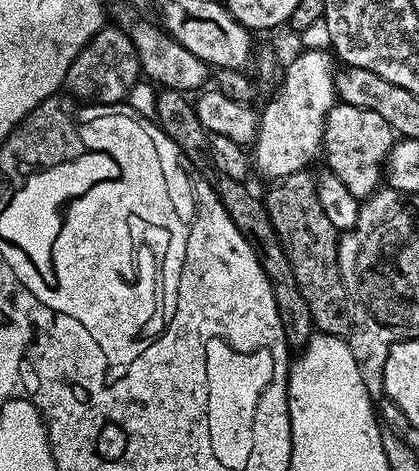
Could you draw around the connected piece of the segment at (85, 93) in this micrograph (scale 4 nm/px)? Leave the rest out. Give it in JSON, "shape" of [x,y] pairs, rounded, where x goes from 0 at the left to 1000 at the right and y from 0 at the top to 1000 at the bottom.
{"shape":[[[243,57],[212,85],[208,100],[198,100],[198,108],[181,113],[165,155],[155,161],[162,195],[196,217],[236,223],[277,223],[296,217],[308,180],[322,178],[327,163],[339,161],[337,127],[317,104],[305,68],[296,59],[260,59]]]}

